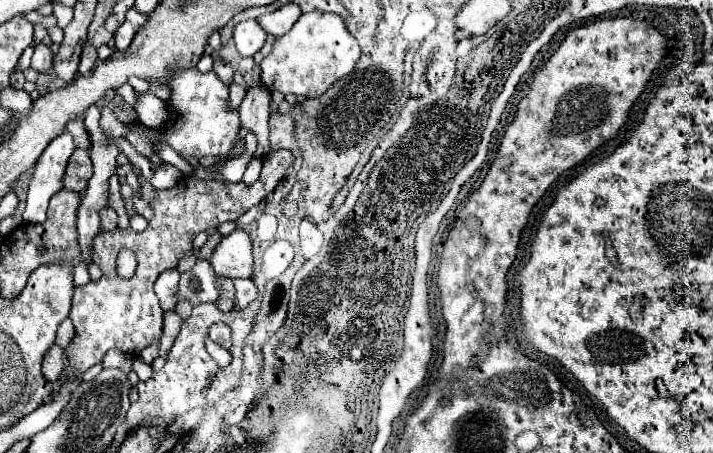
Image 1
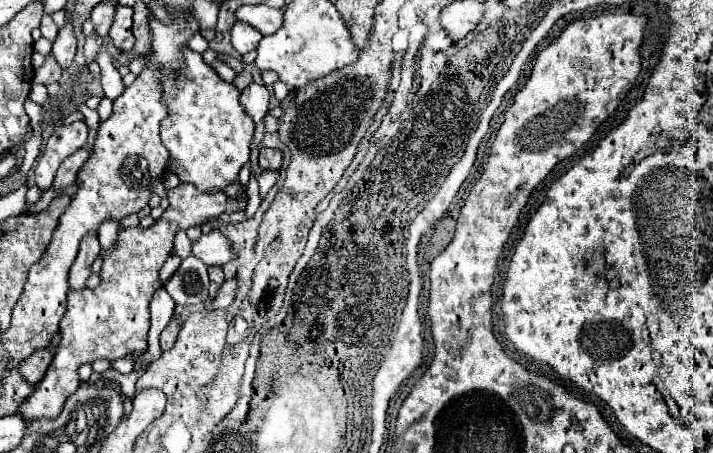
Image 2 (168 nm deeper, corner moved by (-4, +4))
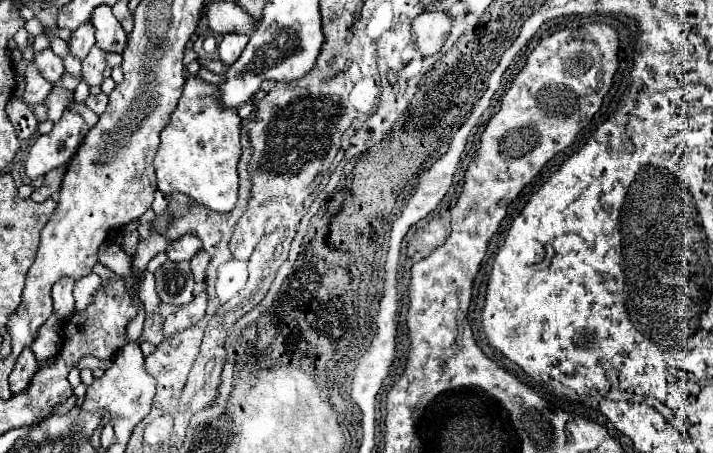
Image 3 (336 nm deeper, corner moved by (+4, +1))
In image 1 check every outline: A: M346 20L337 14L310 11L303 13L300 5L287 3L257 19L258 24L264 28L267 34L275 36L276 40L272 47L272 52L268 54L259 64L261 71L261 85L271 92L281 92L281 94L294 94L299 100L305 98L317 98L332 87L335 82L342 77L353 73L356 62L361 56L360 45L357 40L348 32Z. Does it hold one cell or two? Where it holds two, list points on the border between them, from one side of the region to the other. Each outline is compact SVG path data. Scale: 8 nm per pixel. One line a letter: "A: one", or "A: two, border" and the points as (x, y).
A: two, border (302, 12), (291, 28), (276, 38)

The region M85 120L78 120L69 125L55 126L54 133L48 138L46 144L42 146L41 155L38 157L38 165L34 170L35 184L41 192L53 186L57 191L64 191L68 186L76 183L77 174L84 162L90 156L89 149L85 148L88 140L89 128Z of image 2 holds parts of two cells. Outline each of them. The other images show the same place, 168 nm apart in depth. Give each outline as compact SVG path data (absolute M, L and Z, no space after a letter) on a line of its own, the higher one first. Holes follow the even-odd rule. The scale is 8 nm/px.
M78 120L69 125L55 126L54 133L42 146L38 165L34 170L35 184L41 192L51 188L57 174L58 167L76 150L85 147L88 140L89 128L85 120Z
M83 147L80 150L76 150L69 158L66 158L63 164L58 167L55 182L53 182L52 186L57 191L64 191L68 186L70 187L75 184L77 174L89 156L89 149Z

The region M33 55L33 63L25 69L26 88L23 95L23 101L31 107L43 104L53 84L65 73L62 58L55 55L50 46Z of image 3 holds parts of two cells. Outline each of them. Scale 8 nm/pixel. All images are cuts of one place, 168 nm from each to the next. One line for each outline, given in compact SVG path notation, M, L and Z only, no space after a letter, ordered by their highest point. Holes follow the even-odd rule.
M49 47L40 51L40 53L35 53L34 64L38 66L38 70L50 83L56 83L65 73L65 68L63 65L62 58L55 55L54 51Z
M34 62L27 65L25 72L26 88L23 95L23 101L31 107L43 104L47 95L50 94L53 88L53 83L45 79Z

